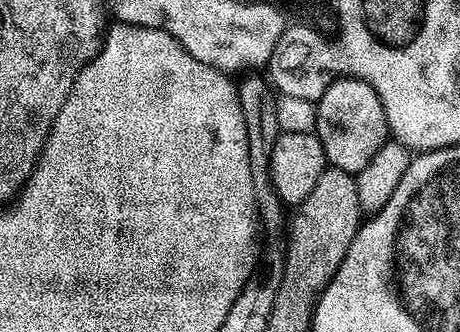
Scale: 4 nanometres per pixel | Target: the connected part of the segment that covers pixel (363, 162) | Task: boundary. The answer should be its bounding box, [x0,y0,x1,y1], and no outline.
[314,77,389,175]

